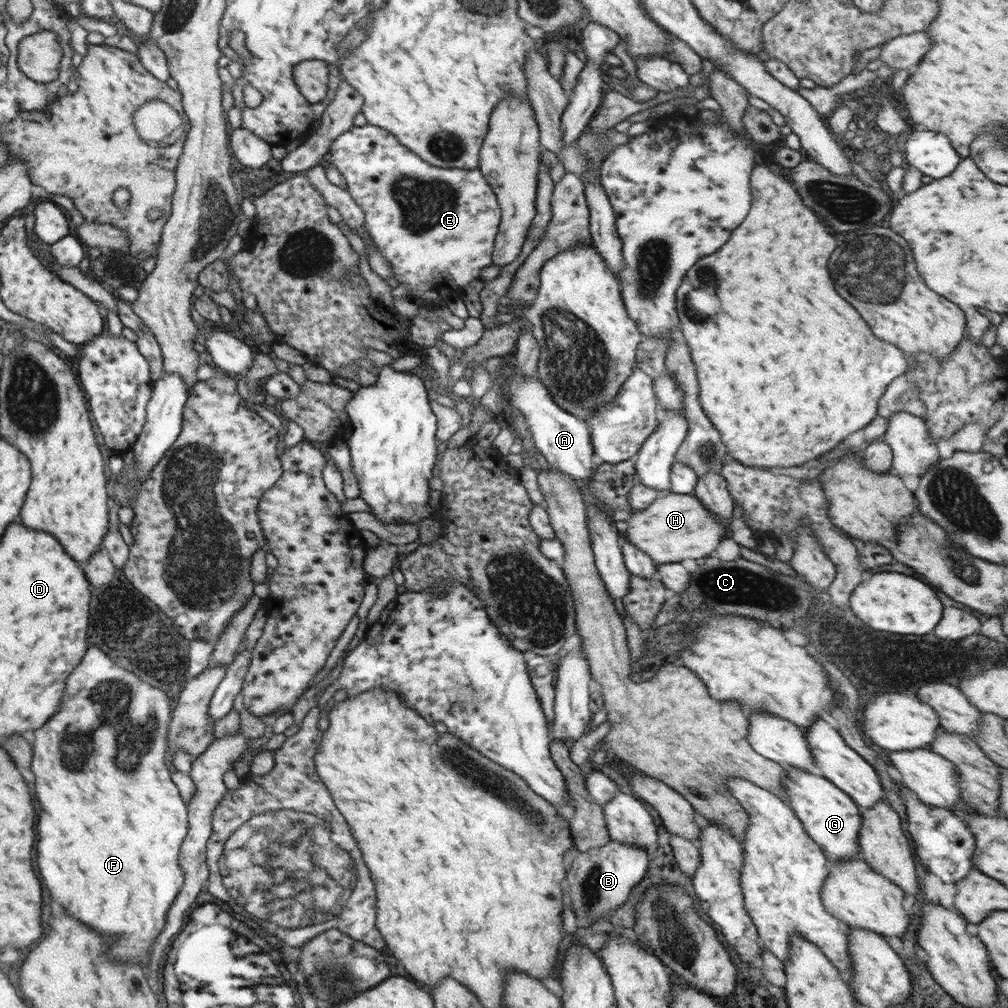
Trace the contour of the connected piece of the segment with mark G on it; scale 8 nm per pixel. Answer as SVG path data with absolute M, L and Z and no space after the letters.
M788 768L787 778L783 778L783 787L788 796L788 805L802 822L808 836L822 848L829 860L852 862L862 860L860 856L859 830L862 817L860 807L822 775L818 776L805 770Z

